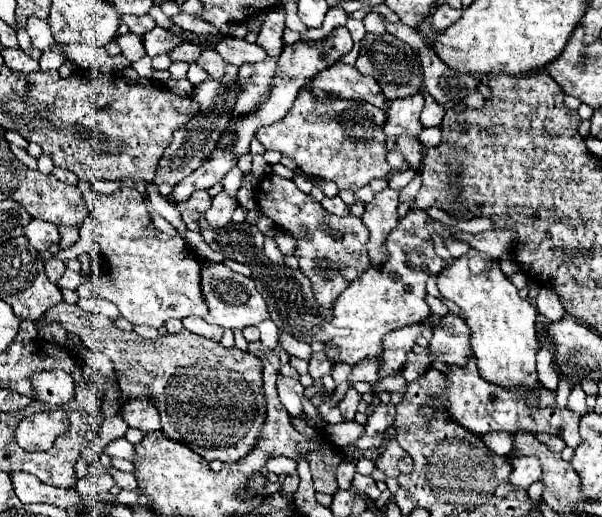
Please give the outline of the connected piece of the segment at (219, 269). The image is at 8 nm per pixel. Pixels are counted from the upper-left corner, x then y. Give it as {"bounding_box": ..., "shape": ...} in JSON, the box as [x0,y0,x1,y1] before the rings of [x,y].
{"bounding_box":[202,262,268,330],"shape":[[[202,262],[202,296],[206,296],[206,322],[216,324],[220,328],[230,328],[230,330],[242,330],[246,326],[258,326],[262,320],[268,320],[268,308],[262,298],[262,294],[256,290],[254,280],[242,274],[232,272],[224,264],[214,264],[214,262]]]}

